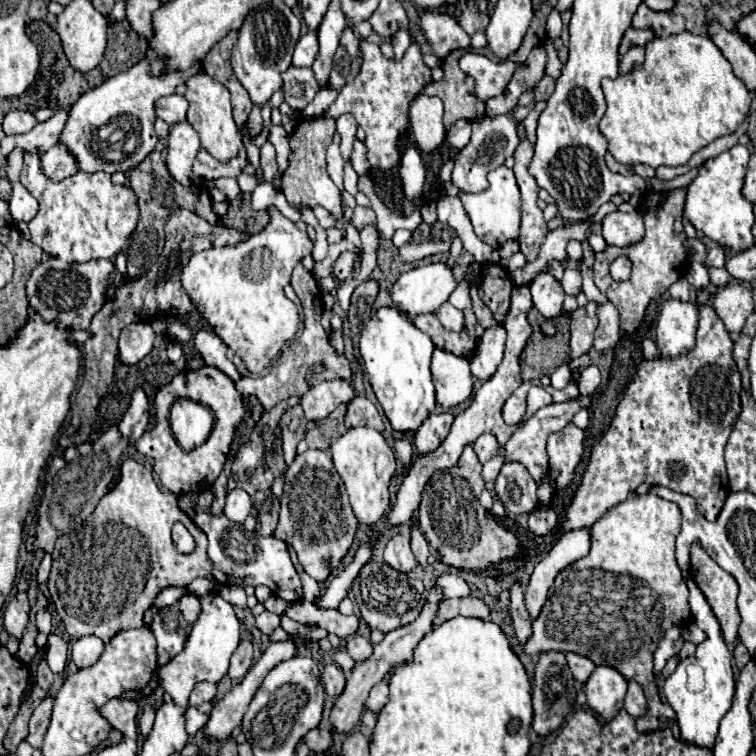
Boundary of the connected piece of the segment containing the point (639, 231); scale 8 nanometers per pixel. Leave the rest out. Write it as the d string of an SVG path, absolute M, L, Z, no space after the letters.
M638 210L612 212L602 220L602 234L610 246L626 248L644 236L644 216Z

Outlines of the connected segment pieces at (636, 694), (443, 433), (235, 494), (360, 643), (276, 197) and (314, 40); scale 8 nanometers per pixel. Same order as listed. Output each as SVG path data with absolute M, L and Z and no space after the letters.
M630 680L628 682L628 694L624 698L624 708L626 712L630 712L630 716L638 718L642 716L642 712L646 712L646 698L644 698L644 692L640 688L638 682Z
M448 412L430 414L426 424L422 424L422 428L418 430L418 436L414 436L416 454L426 456L426 454L434 452L448 436L450 426L452 426L452 414L448 414Z
M234 488L232 492L228 492L226 496L226 508L224 508L224 516L236 524L244 524L246 516L250 514L252 510L252 500L250 496L240 490L240 488Z
M350 636L346 638L346 652L356 660L356 662L362 662L366 660L370 654L372 654L372 644L368 638L362 638L362 636Z
M264 182L264 184L256 186L256 190L252 192L252 208L254 210L266 210L270 206L276 206L286 218L290 218L294 222L300 220L300 212L288 204L284 194L280 190L274 190L272 184Z
M308 30L304 36L300 36L300 40L294 48L292 64L294 66L312 66L316 54L318 54L318 36L314 30Z

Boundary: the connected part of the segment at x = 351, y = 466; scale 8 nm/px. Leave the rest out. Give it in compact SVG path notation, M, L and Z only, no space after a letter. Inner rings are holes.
M352 428L332 444L332 458L344 480L356 518L364 524L376 524L390 506L388 484L396 470L396 458L384 436L372 428Z

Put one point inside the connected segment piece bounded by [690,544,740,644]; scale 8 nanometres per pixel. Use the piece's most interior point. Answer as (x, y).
(720, 589)

